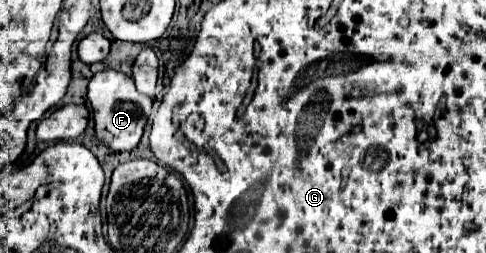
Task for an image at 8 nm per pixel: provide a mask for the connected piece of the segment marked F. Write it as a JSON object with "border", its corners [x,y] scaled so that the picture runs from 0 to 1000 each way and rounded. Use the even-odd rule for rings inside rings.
{"border":[[[202,281],[181,336],[181,399],[193,431],[198,542],[230,597],[272,597],[296,526],[296,502],[313,447],[313,391],[292,375],[276,344],[276,312],[247,281]]]}

